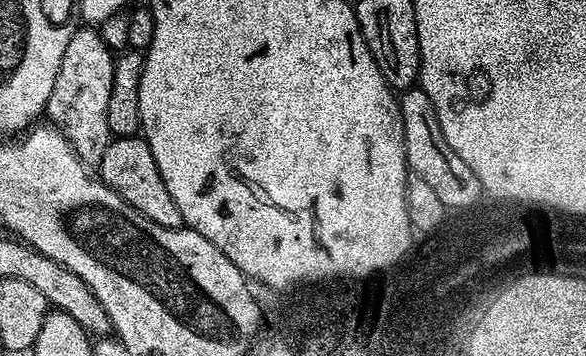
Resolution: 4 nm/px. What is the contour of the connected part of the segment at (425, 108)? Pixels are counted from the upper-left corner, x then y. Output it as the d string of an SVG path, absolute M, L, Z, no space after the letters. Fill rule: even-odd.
M413 87L403 90L398 100L409 170L435 191L438 199L442 199L445 210L471 210L477 198L475 178L460 164L458 155L454 155L454 147L446 143L446 135L442 135L442 127L438 127L438 115L434 111L434 103L430 103L430 95L426 95L426 91L419 87Z

